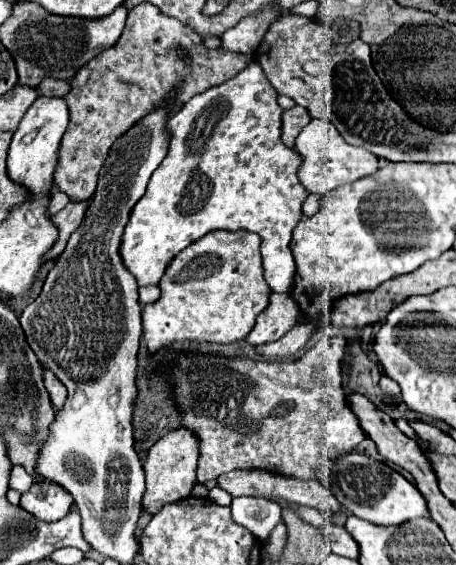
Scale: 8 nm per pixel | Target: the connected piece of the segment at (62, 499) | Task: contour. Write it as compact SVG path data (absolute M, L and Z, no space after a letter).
M41 481L33 483L33 487L21 495L21 507L37 519L57 521L71 511L73 499L61 485L53 481Z

